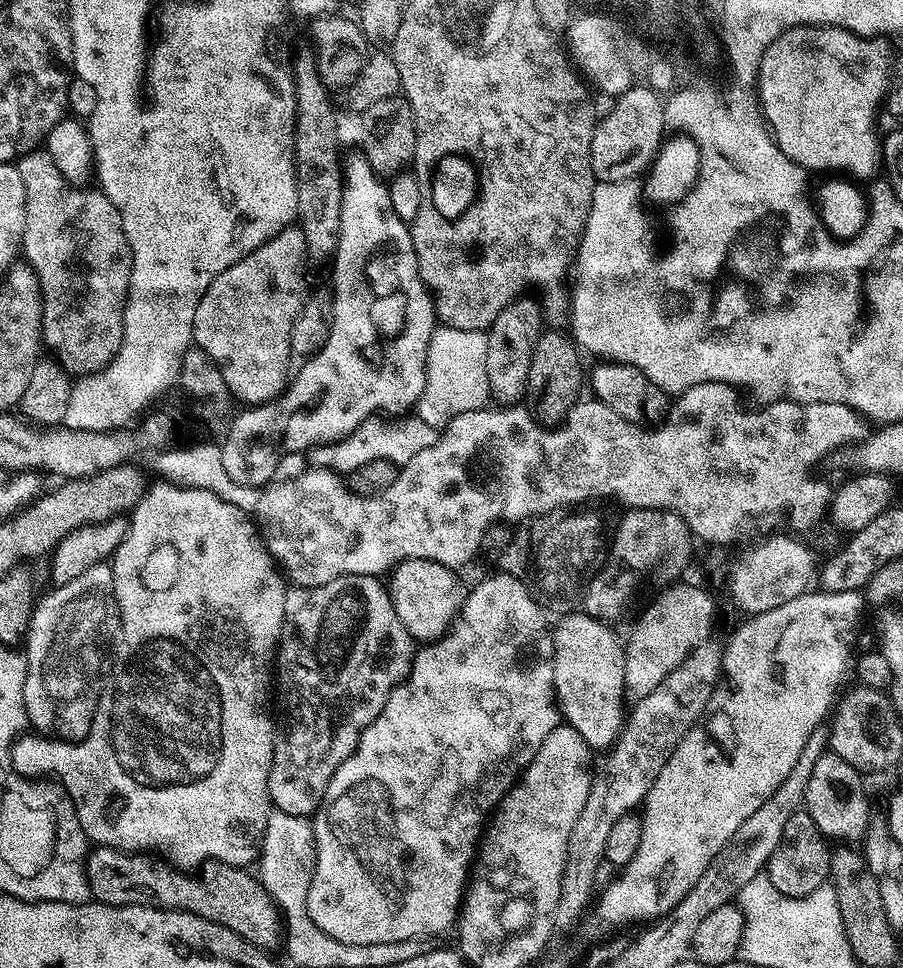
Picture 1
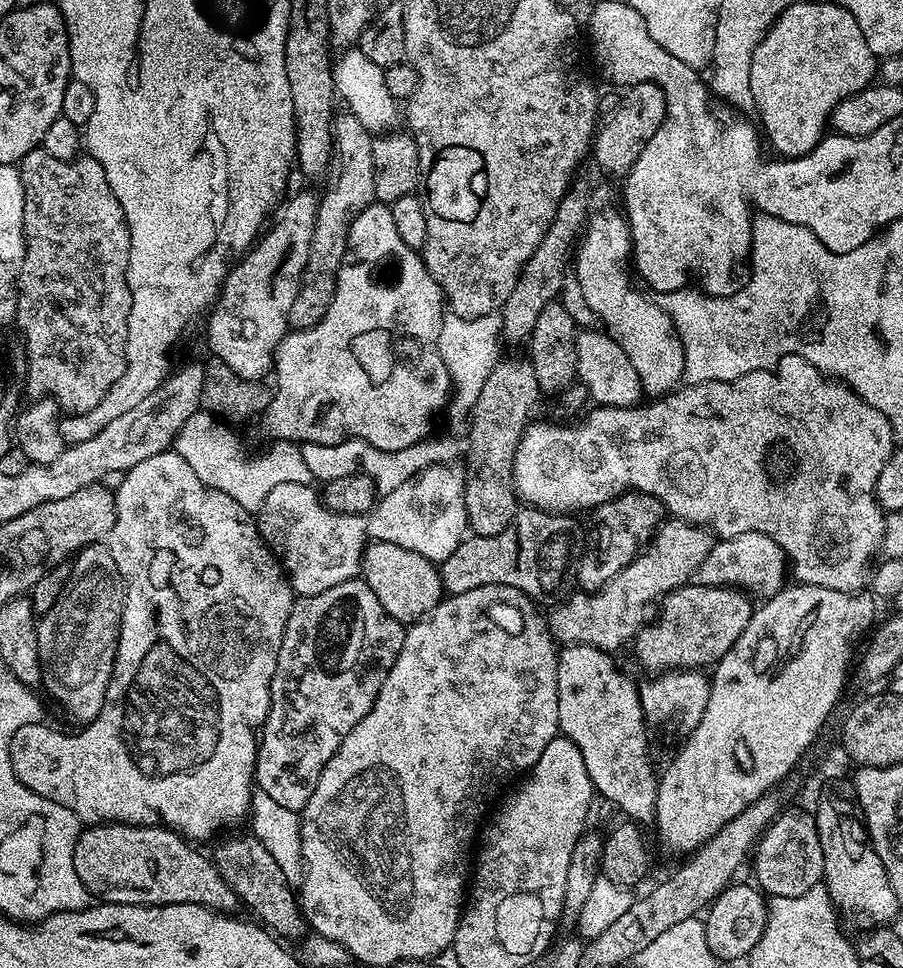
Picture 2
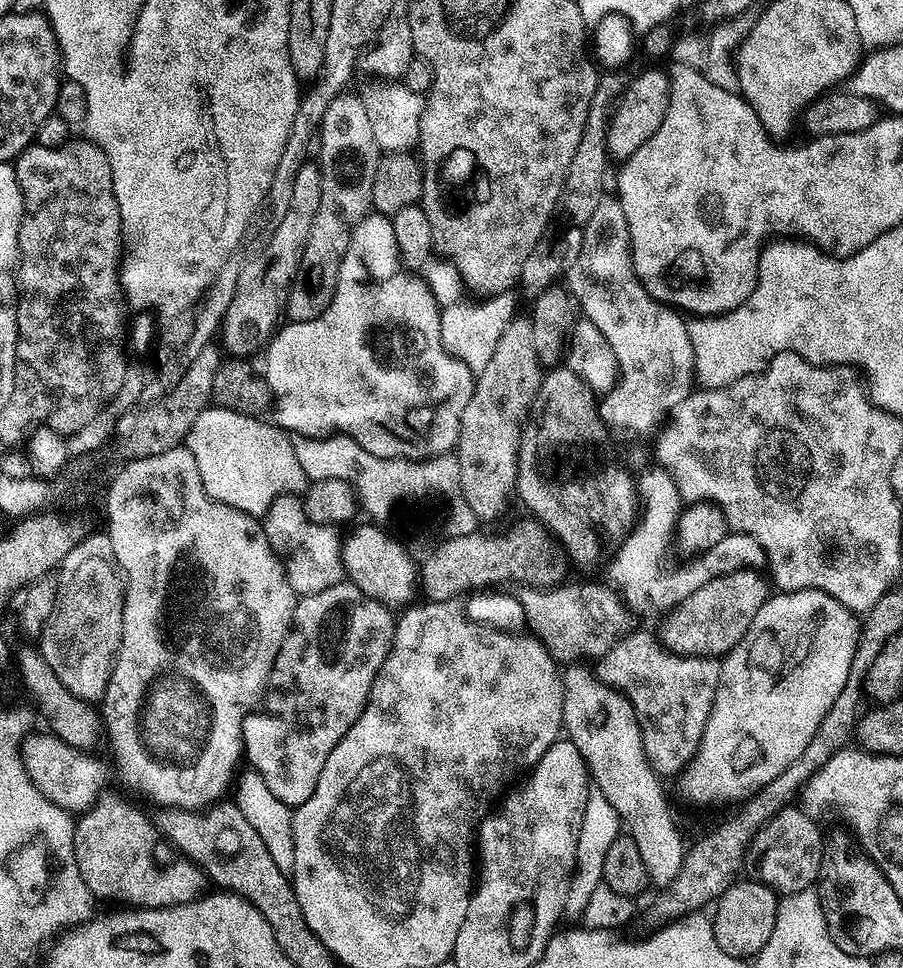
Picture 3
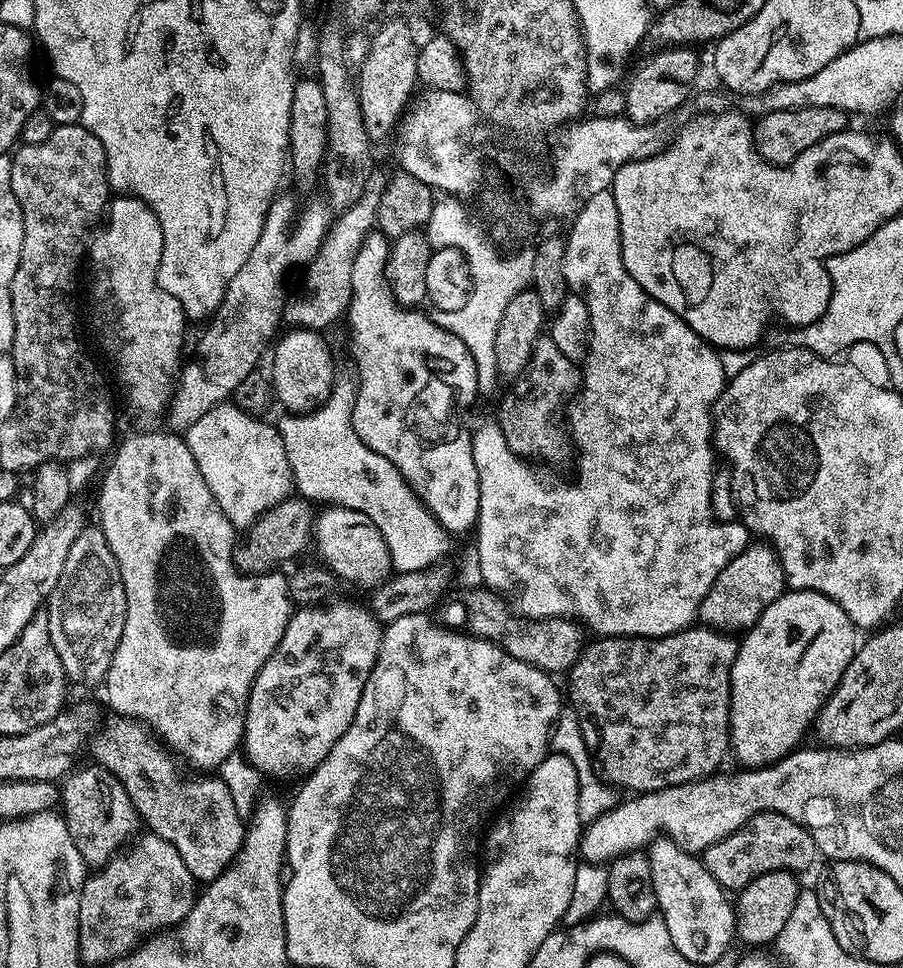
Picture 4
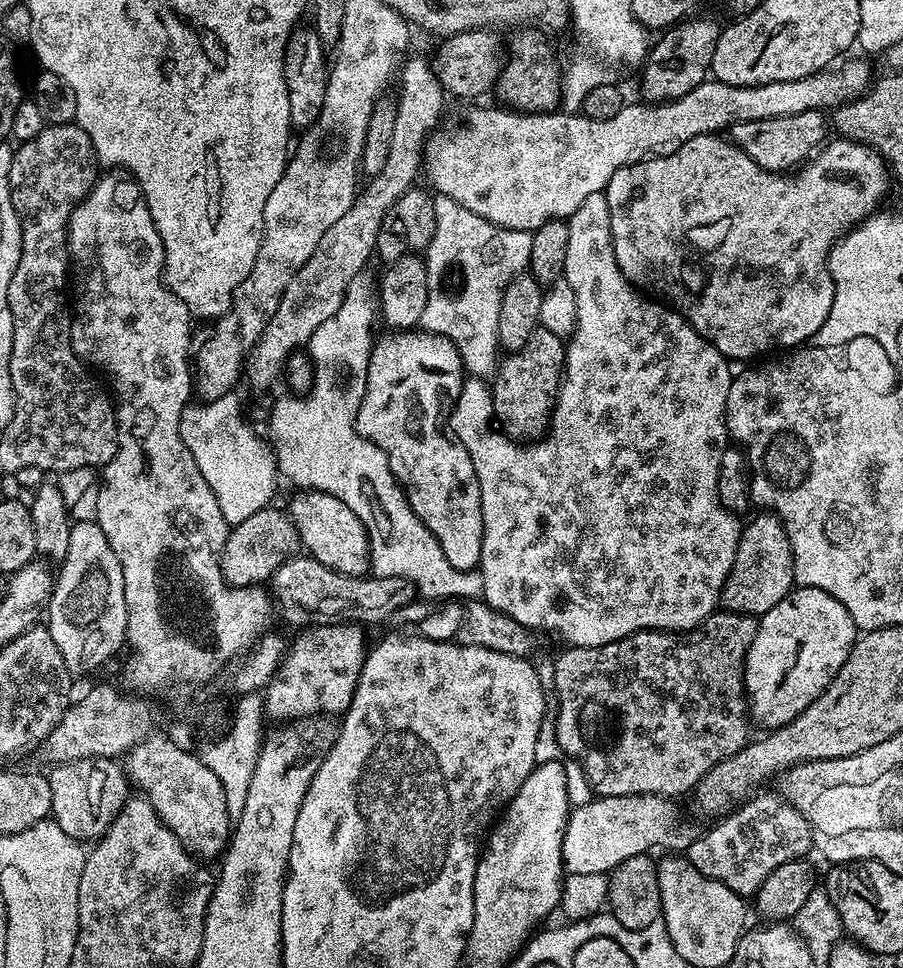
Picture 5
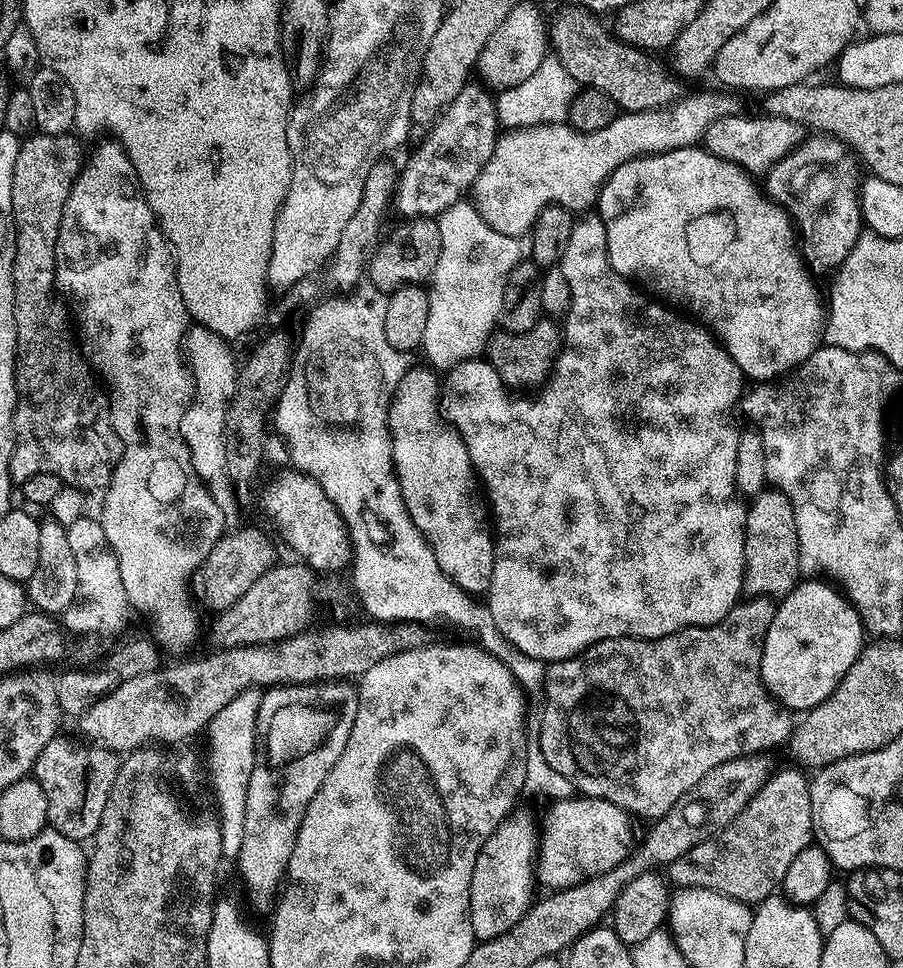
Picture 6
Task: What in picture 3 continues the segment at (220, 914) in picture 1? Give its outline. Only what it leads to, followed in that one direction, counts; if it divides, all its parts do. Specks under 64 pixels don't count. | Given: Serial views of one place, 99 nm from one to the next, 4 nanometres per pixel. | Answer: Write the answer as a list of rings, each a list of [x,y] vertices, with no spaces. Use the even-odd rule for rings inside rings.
[[[101,791],[92,807],[79,813],[75,826],[74,858],[78,862],[78,874],[82,874],[82,882],[86,882],[93,897],[126,900],[130,903],[127,905],[142,908],[169,908],[194,902],[205,895],[204,869],[191,860],[176,858],[165,866],[158,866],[154,859],[158,833],[153,817],[135,808],[126,797]]]

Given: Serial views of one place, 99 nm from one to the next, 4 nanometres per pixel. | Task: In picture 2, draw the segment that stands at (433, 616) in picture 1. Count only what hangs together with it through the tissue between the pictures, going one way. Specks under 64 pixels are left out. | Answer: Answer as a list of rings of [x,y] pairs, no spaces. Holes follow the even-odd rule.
[[[377,540],[369,543],[368,547],[364,549],[362,579],[370,586],[370,590],[374,590],[378,602],[382,602],[382,610],[386,610],[386,614],[390,614],[390,618],[394,618],[405,626],[414,624],[422,617],[430,615],[446,595],[443,582],[440,580],[439,567],[432,561],[422,558],[422,554],[414,554],[414,550],[406,550],[394,542]]]

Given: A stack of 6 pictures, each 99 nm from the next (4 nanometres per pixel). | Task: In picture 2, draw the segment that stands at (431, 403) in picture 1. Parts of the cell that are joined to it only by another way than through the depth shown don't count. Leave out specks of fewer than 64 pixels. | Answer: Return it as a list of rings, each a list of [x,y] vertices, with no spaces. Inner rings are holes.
[[[445,315],[442,330],[438,334],[438,350],[452,379],[452,394],[446,405],[450,427],[463,429],[467,425],[472,407],[478,402],[478,394],[482,394],[482,386],[486,386],[486,378],[490,378],[490,370],[494,370],[496,361],[501,359],[500,344],[502,345],[502,322],[499,315],[474,320]]]

